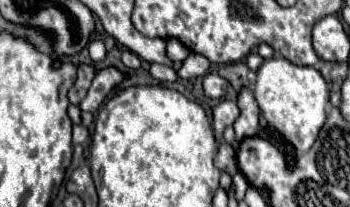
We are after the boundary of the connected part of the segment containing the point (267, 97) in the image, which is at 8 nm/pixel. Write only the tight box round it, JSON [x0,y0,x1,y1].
[253,56,329,152]

